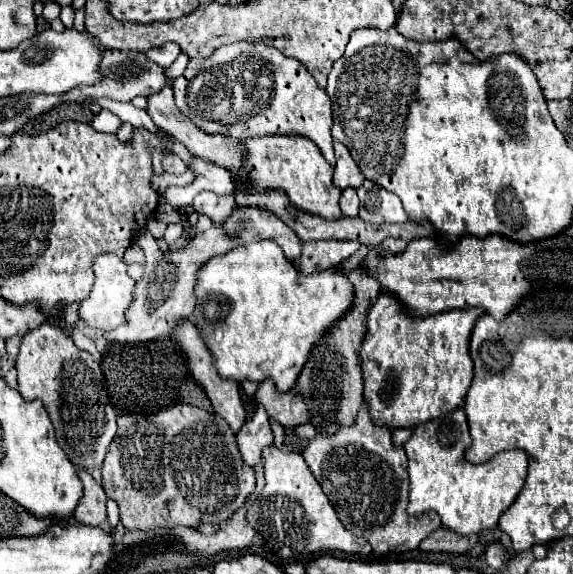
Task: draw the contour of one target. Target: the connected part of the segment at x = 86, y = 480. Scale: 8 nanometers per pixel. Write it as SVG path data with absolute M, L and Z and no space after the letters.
M76 467L76 473L84 485L84 495L74 509L74 519L82 525L100 525L106 521L106 493L102 485L86 471Z

